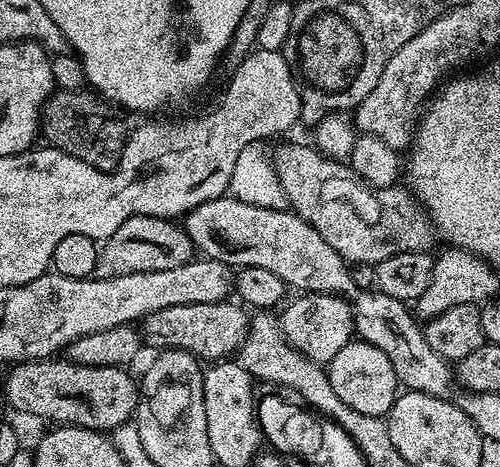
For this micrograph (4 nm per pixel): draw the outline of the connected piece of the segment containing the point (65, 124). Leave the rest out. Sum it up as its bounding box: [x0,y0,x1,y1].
[40,90,128,172]

